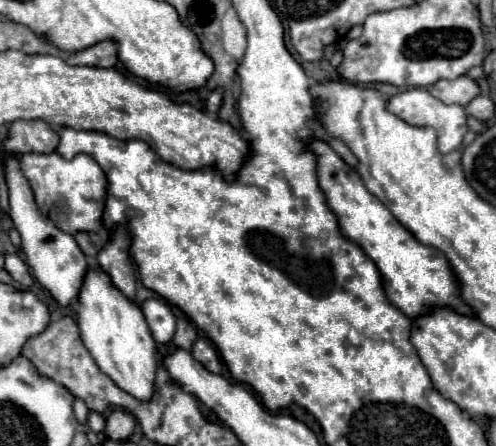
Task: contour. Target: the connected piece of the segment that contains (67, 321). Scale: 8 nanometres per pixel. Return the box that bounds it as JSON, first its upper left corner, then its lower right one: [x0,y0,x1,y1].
[22,318,136,416]

